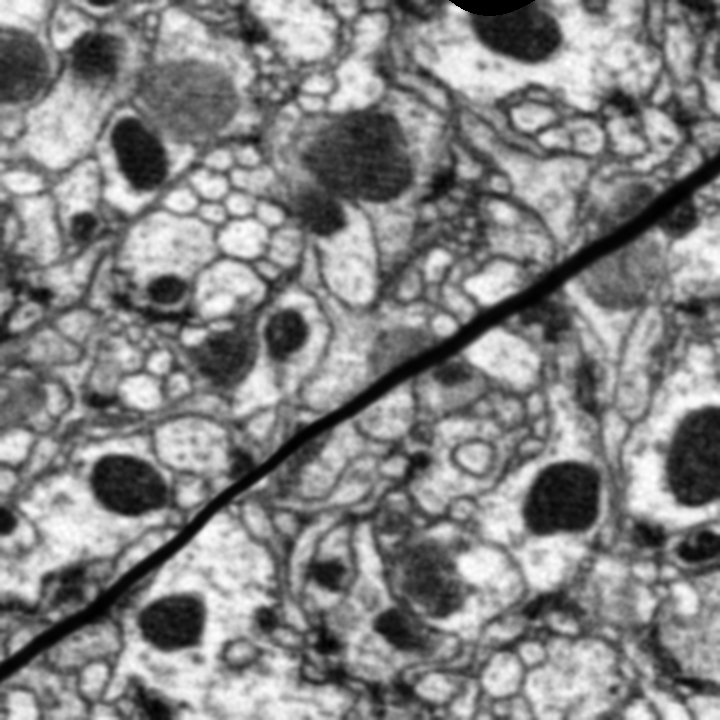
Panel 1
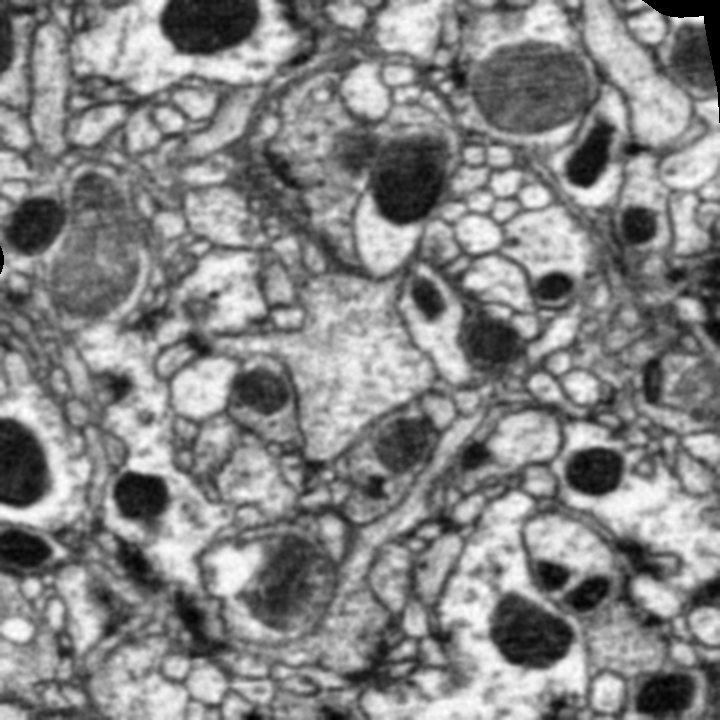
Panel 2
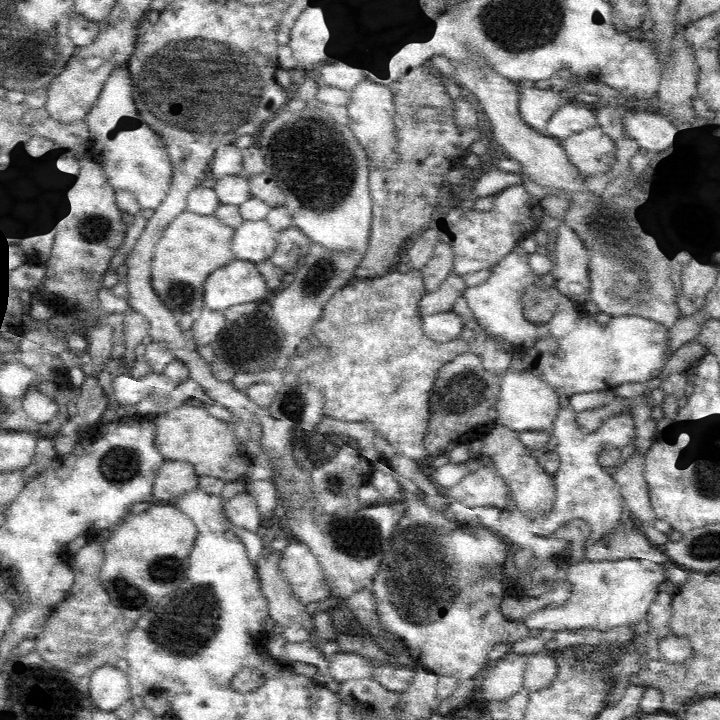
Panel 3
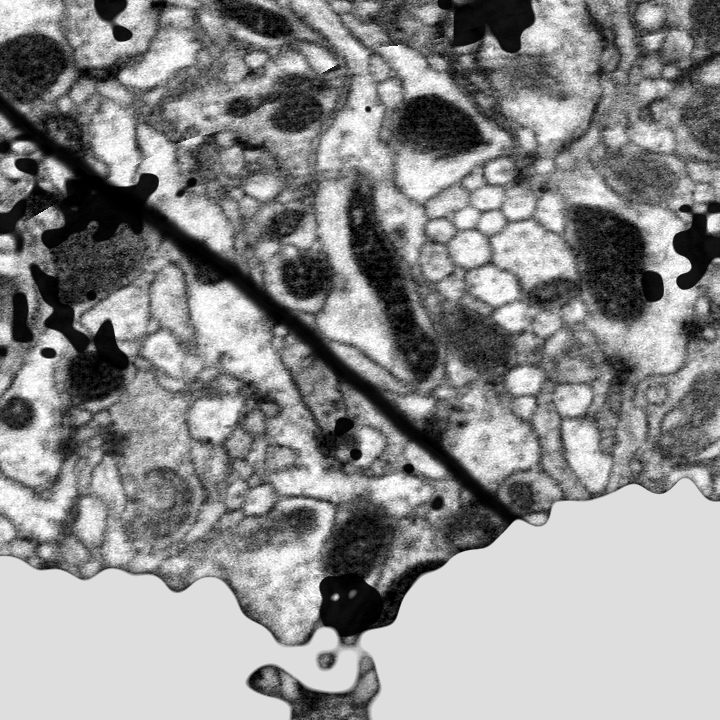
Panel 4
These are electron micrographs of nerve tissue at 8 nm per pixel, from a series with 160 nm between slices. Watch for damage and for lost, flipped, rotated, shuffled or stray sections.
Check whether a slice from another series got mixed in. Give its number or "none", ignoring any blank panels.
none

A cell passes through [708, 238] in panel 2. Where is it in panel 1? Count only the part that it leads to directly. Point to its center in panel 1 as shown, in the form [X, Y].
[41, 240]

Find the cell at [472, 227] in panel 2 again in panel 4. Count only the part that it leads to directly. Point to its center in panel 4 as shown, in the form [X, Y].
[470, 249]

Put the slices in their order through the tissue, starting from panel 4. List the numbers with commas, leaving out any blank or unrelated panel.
4, 3, 2, 1

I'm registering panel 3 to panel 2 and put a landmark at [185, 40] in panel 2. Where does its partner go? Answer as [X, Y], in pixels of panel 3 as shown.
[544, 43]

